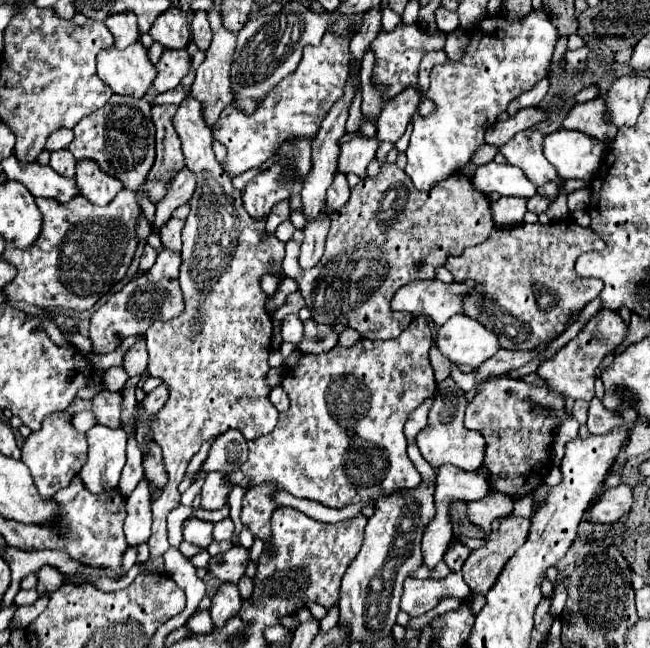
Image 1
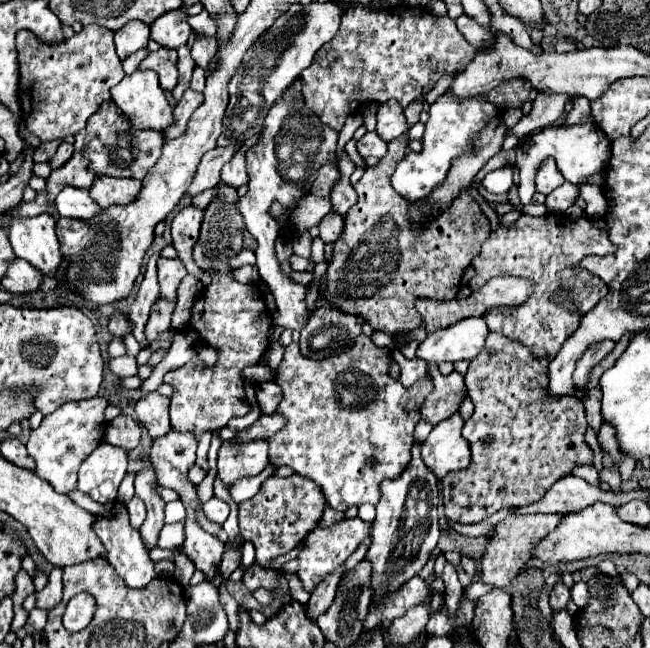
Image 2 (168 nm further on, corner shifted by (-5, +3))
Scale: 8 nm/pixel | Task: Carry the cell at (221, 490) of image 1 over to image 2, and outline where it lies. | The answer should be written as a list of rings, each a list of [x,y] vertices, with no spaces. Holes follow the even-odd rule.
[[[224,441],[218,453],[218,479],[232,485],[240,477],[254,477],[268,465],[268,443]]]

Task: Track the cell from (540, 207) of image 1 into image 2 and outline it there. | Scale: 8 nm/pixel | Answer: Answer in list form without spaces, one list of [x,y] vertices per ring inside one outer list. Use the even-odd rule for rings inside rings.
[[[564,183],[556,191],[552,191],[552,195],[546,197],[546,207],[552,213],[564,213],[570,205],[574,205],[578,195],[580,195],[580,187],[578,185]]]

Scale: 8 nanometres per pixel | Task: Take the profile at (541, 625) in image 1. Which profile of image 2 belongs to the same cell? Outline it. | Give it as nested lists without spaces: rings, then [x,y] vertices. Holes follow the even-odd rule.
[[[558,579],[550,591],[550,607],[554,611],[560,611],[560,607],[566,607],[568,601],[570,601],[570,589],[564,585],[562,579]]]

